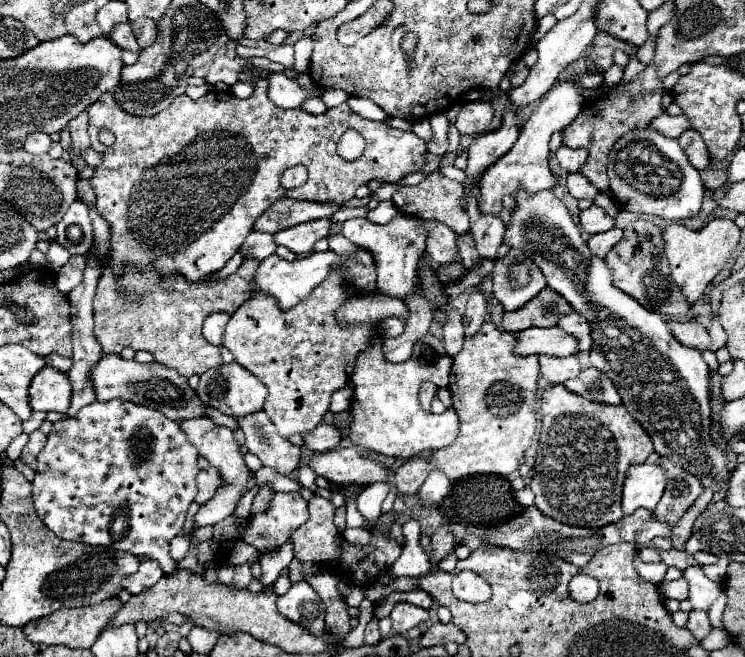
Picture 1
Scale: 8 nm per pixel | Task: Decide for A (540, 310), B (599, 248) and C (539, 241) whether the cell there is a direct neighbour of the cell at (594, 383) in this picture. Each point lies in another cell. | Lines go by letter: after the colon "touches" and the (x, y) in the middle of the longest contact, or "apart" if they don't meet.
A: apart
B: apart
C: touches (611, 382)

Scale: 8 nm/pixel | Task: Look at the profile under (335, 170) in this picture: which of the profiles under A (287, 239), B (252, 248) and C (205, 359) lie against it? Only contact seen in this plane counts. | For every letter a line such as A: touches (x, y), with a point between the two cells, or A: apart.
A: apart
B: touches (244, 240)
C: touches (140, 265)

